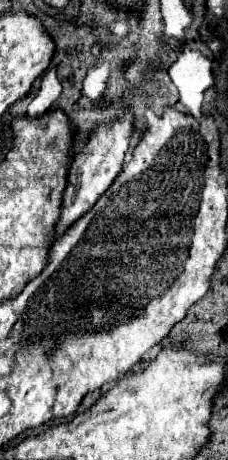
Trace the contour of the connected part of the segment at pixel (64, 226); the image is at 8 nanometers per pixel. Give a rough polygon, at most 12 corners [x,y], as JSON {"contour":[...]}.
{"contour":[[132,116],[100,126],[70,164],[56,242],[122,168]]}

